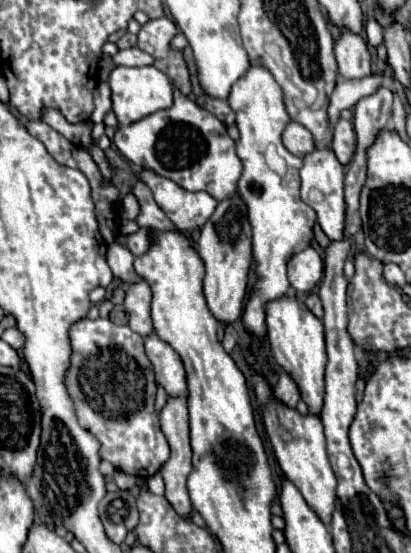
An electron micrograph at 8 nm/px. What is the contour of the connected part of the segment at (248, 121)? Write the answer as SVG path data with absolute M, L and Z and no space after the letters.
M262 63L250 65L246 75L242 75L234 83L232 93L228 97L228 103L236 113L236 125L238 125L238 131L240 131L240 139L236 141L236 149L238 149L238 157L242 159L244 171L242 171L240 181L238 181L238 195L248 205L248 221L252 225L252 257L254 257L256 275L258 275L254 289L252 289L252 295L250 295L246 307L244 307L242 323L244 323L248 333L252 333L258 339L264 339L266 337L266 303L280 299L280 297L284 297L292 291L288 277L286 277L286 263L290 261L292 255L310 247L310 243L314 239L312 227L316 223L316 213L310 205L306 205L300 199L300 175L298 175L298 171L302 167L302 159L292 155L282 145L282 131L290 123L290 115L286 111L284 95L280 91L280 85L276 83L274 75Z

